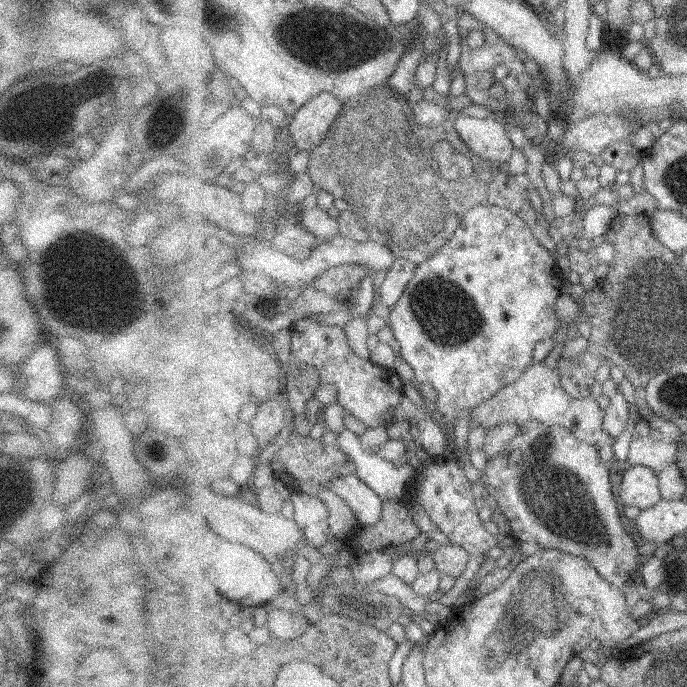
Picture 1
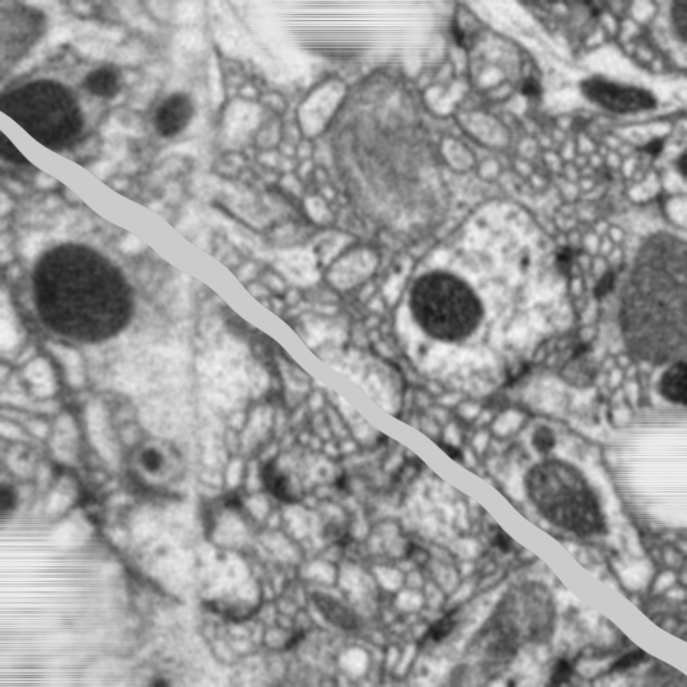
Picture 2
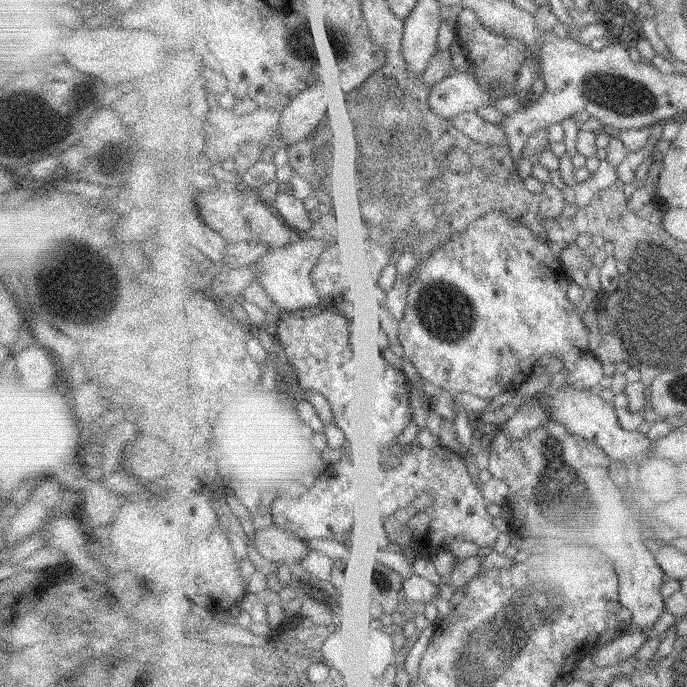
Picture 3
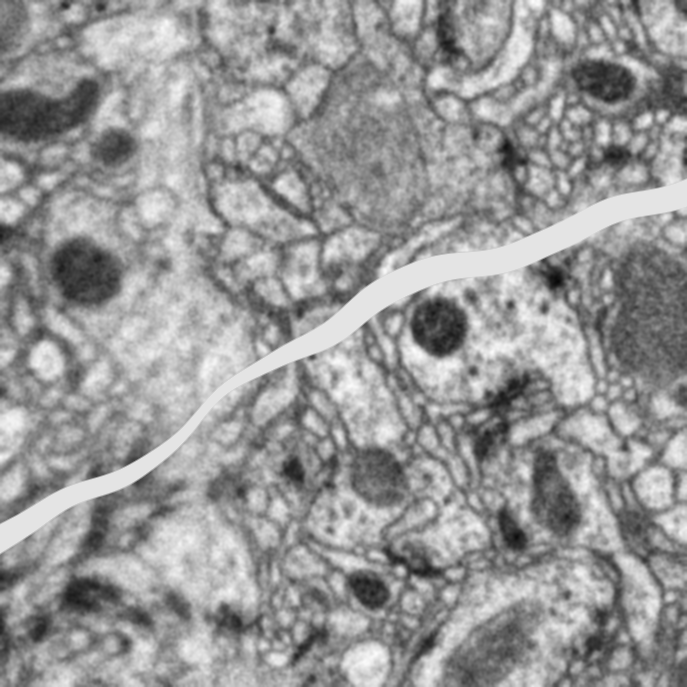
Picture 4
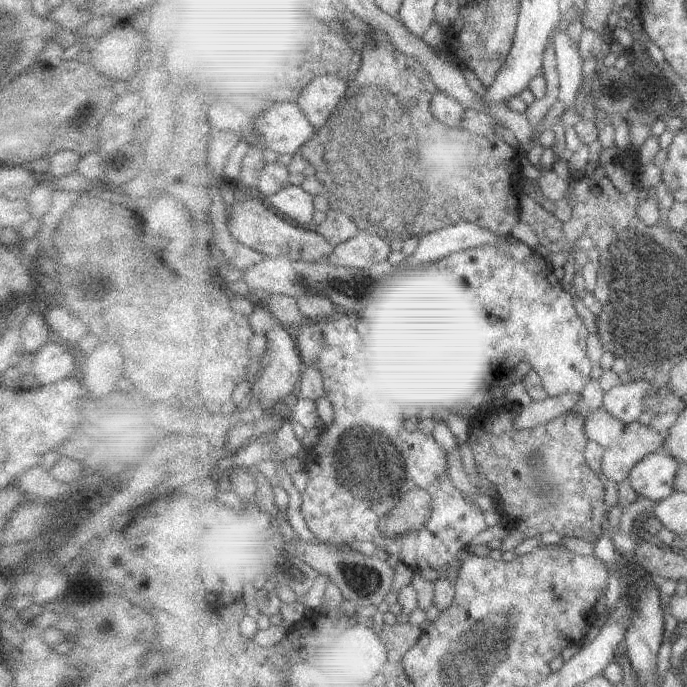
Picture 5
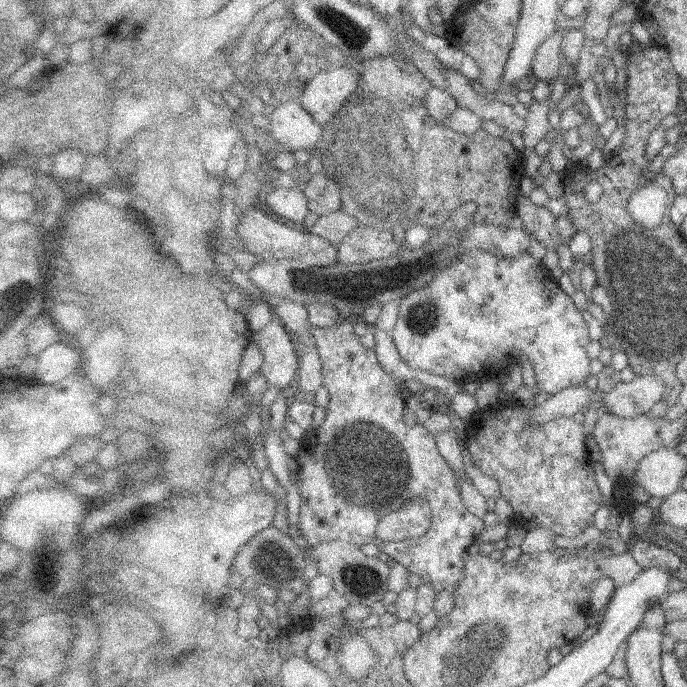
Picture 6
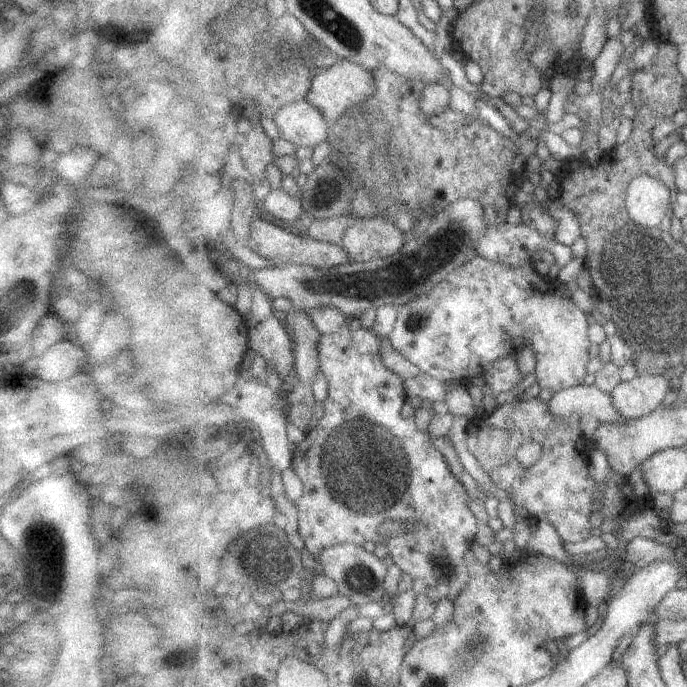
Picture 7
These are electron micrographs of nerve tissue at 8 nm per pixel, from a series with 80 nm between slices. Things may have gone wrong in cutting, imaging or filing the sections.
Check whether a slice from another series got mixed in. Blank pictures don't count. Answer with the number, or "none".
none

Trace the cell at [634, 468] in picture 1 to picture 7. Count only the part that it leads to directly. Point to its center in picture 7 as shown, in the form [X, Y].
[668, 471]

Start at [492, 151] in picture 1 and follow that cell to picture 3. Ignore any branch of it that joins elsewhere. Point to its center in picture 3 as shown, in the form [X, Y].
[482, 132]

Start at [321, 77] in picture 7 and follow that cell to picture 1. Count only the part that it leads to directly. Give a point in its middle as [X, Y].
[310, 127]

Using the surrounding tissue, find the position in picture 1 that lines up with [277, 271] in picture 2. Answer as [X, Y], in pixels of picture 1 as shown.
[271, 279]

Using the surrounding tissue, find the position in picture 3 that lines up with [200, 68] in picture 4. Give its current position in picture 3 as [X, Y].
[202, 84]

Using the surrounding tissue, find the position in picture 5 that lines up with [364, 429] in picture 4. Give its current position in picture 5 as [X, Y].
[358, 417]

